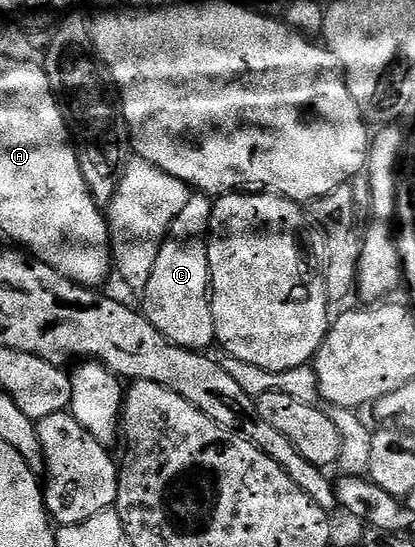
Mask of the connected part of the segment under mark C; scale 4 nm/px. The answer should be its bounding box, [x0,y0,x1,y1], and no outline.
[142,194,217,350]

